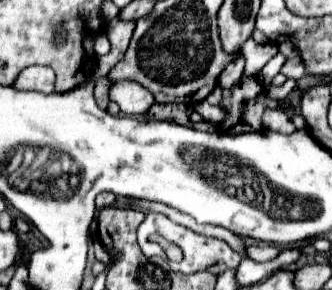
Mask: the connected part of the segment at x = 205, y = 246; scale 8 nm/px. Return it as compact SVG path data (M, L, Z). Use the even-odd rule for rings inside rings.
M146 213L146 219L140 223L138 227L138 243L142 247L142 251L145 249L145 243L148 241L148 235L150 233L158 233L162 235L164 239L176 243L182 247L184 251L184 259L180 263L170 263L170 267L174 271L180 271L180 273L196 273L196 271L212 271L212 273L224 273L226 269L234 269L242 257L226 243L226 241L220 241L220 239L214 239L214 237L204 237L204 235L198 235L194 233L192 229L188 227L182 227L178 223L172 223L168 217L164 215L158 215L158 213Z

